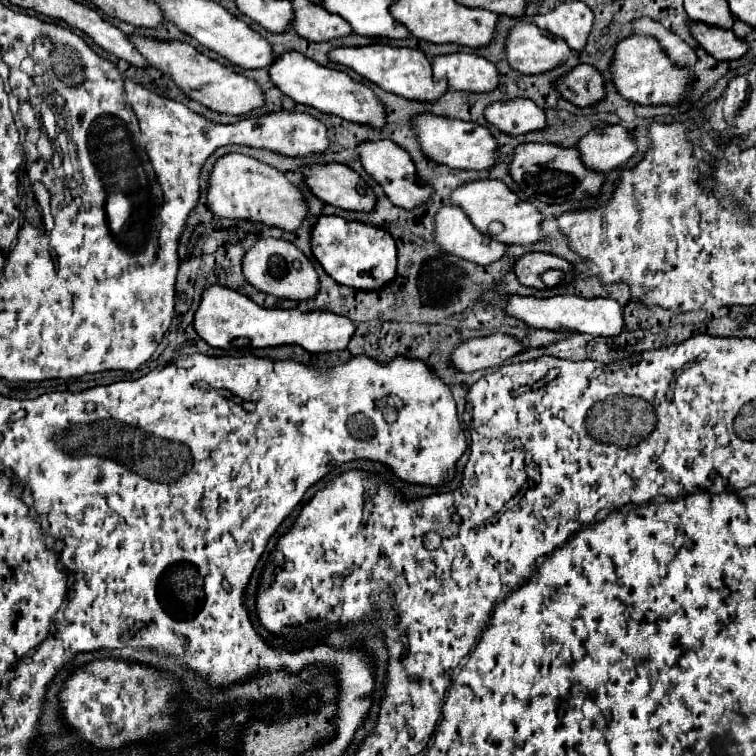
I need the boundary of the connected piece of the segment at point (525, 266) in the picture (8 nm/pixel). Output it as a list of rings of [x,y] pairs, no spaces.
[[[528,252],[514,262],[514,274],[520,280],[520,284],[530,286],[530,288],[538,288],[538,290],[546,288],[542,284],[542,280],[538,278],[538,274],[544,270],[550,270],[550,268],[562,270],[562,272],[570,270],[566,260],[552,256],[552,254],[544,254],[544,252]]]

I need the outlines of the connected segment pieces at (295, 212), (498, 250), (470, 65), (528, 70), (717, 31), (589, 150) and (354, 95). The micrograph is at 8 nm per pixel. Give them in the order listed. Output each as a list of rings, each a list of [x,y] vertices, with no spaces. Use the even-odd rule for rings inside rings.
[[[226,154],[216,160],[208,180],[206,206],[218,218],[240,218],[276,226],[288,232],[294,232],[306,216],[302,192],[294,184],[290,184],[276,168],[244,154]]]
[[[448,204],[434,216],[434,244],[448,256],[470,260],[476,264],[492,264],[504,254],[504,244],[480,234],[468,216]]]
[[[442,54],[430,58],[434,80],[446,80],[450,90],[488,92],[498,84],[498,72],[492,62],[476,54]]]
[[[532,22],[514,24],[504,46],[510,68],[522,74],[540,74],[552,70],[554,66],[564,62],[570,52],[572,50],[562,38],[536,28],[536,24]]]
[[[694,20],[688,22],[688,30],[692,32],[694,40],[716,60],[736,60],[748,50],[748,46],[742,40],[738,40],[730,30],[700,24]]]
[[[602,126],[582,136],[576,142],[576,150],[584,166],[608,172],[626,162],[636,152],[636,146],[622,126]]]
[[[288,50],[282,52],[280,56],[274,56],[272,64],[268,66],[268,74],[274,86],[278,86],[286,96],[290,96],[300,104],[314,106],[324,114],[336,114],[350,122],[370,124],[374,128],[382,128],[384,124],[384,106],[378,102],[378,98],[372,94],[370,88],[366,88],[360,82],[354,82],[342,70],[320,66],[318,62],[306,58],[296,50]]]

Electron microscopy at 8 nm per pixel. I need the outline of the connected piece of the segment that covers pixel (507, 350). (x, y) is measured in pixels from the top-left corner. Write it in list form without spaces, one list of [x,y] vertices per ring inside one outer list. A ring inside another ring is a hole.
[[[494,334],[486,338],[474,338],[460,344],[454,350],[452,364],[462,372],[474,372],[480,368],[490,368],[502,364],[506,358],[518,354],[522,346],[504,334]]]

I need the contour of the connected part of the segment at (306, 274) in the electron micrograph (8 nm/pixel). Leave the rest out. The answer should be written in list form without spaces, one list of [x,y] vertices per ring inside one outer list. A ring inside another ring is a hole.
[[[260,238],[242,258],[244,278],[260,292],[272,294],[276,298],[304,300],[318,292],[318,274],[312,262],[292,244],[278,238]]]

